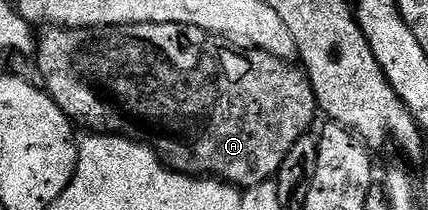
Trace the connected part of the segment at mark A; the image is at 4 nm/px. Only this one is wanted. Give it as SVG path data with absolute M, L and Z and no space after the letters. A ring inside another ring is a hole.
M126 24L120 28L61 28L51 26L44 36L37 40L37 63L42 87L48 96L67 116L67 119L79 124L83 130L95 134L110 134L112 136L126 135L129 140L146 141L159 154L160 160L174 172L182 172L185 176L214 178L225 184L233 184L240 190L246 190L264 184L279 174L281 162L285 162L285 154L293 150L293 146L312 131L311 123L317 117L315 91L306 71L294 63L288 62L268 52L252 51L251 56L242 56L239 52L223 52L219 56L216 37L197 26L181 26L180 24Z

